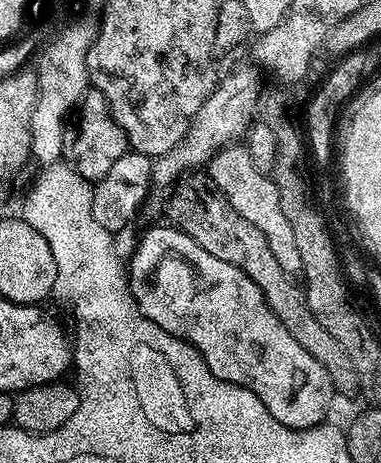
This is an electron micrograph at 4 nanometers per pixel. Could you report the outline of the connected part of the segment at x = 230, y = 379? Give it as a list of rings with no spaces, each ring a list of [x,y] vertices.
[[[177,226],[165,227],[148,229],[139,238],[138,245],[135,246],[134,253],[130,256],[128,287],[130,297],[136,302],[138,311],[143,312],[152,322],[156,322],[156,326],[160,326],[160,330],[168,330],[168,334],[191,344],[204,358],[208,370],[212,370],[212,374],[216,378],[220,378],[223,384],[235,384],[256,394],[256,398],[260,398],[260,402],[264,402],[268,414],[272,414],[272,418],[276,418],[276,422],[284,422],[284,426],[300,429],[314,428],[317,424],[323,423],[327,419],[326,411],[330,408],[330,399],[335,399],[336,396],[324,366],[320,366],[320,362],[316,362],[316,358],[312,358],[312,354],[308,354],[308,350],[304,350],[304,346],[300,346],[300,342],[296,342],[296,338],[292,338],[292,334],[288,334],[288,330],[284,330],[280,318],[276,318],[276,314],[268,306],[264,294],[256,286],[256,282],[252,282],[252,278],[248,278],[248,274],[244,274],[244,270],[240,270],[236,266],[228,266],[228,262],[208,254],[208,250],[204,250],[204,246],[200,246],[192,238],[188,238],[188,234],[184,234]]]

